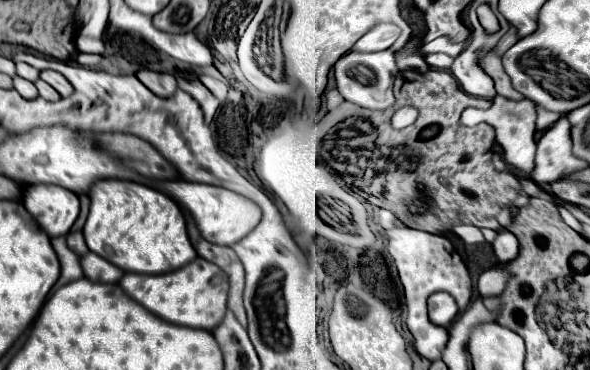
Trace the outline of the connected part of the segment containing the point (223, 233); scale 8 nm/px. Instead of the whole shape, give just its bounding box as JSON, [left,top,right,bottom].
[159,181,261,245]

